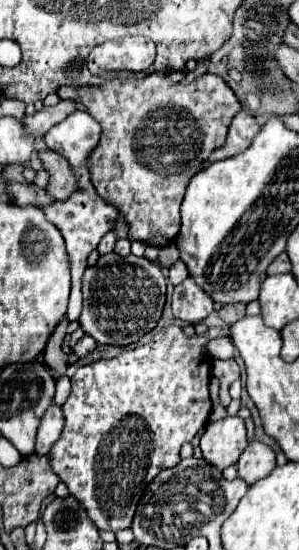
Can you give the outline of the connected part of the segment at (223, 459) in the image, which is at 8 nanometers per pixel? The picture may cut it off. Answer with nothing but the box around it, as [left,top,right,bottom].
[201,417,247,471]

